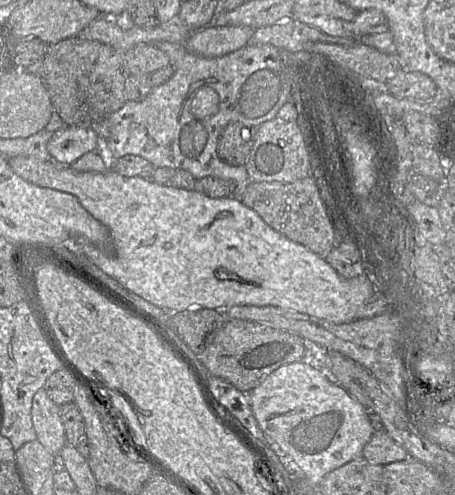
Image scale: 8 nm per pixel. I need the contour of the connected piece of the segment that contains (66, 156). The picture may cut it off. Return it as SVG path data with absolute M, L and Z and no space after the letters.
M66 125L53 133L47 150L51 157L68 166L98 146L99 136L90 127Z

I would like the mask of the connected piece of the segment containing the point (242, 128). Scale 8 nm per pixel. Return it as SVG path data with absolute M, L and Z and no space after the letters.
M240 122L229 123L219 136L217 154L232 166L245 166L253 147L256 128Z

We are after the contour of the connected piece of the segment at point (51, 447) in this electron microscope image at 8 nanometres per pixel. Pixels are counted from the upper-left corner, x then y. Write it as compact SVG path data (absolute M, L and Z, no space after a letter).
M42 388L32 400L31 416L37 440L51 453L60 453L67 444L57 405Z

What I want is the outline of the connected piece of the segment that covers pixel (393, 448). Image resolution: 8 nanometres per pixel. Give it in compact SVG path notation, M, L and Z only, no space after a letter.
M374 430L362 451L362 458L370 464L386 465L409 457L407 451L397 444L384 430Z

